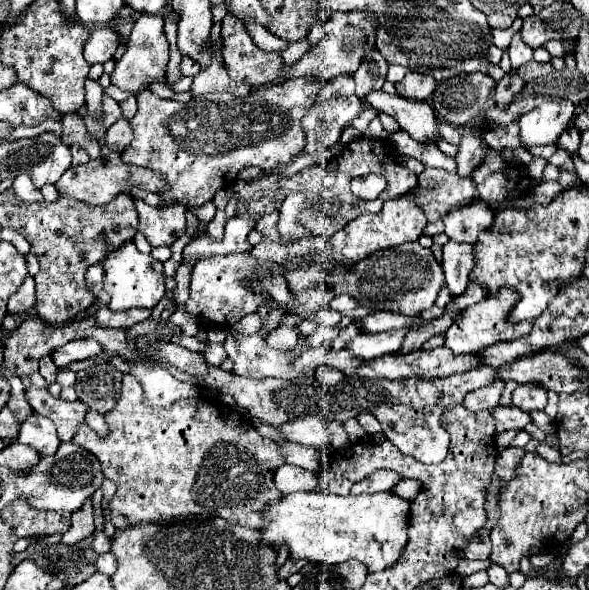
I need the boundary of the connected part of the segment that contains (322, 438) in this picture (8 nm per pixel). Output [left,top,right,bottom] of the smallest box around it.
[279,417,331,449]

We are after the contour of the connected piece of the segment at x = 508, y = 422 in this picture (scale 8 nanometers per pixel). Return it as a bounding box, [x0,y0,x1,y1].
[493,407,533,433]

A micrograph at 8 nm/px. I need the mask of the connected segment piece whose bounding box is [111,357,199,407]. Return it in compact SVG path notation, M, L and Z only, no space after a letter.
M119 357L111 359L111 363L123 371L123 373L133 373L133 377L137 377L143 385L145 391L145 403L151 407L169 407L173 401L181 399L181 397L189 397L195 399L199 395L199 389L191 383L183 383L177 381L169 375L169 369L161 369L161 367L153 367L153 365L131 365L121 361Z

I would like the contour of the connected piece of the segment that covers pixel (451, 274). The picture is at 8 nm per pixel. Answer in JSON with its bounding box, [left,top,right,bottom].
[443,241,473,297]

